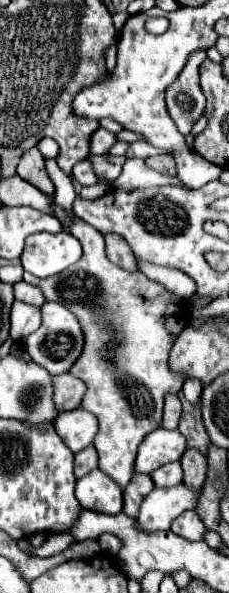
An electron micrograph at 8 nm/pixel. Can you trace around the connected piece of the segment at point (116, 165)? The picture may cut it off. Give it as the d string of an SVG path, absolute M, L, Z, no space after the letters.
M89 155L89 161L101 181L113 181L121 173L121 167L125 163L123 157L113 157L113 155Z

